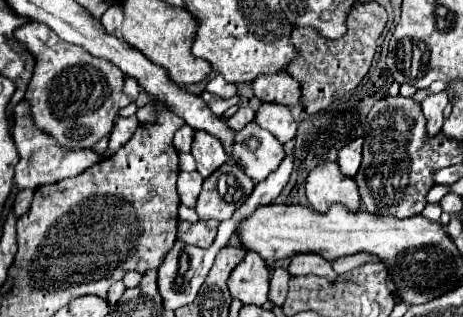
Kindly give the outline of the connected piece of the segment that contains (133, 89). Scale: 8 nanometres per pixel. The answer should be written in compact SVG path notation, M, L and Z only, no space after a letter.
M125 77L125 91L123 91L123 97L119 101L120 108L133 103L137 99L137 95L139 95L139 85L133 83L129 77Z

